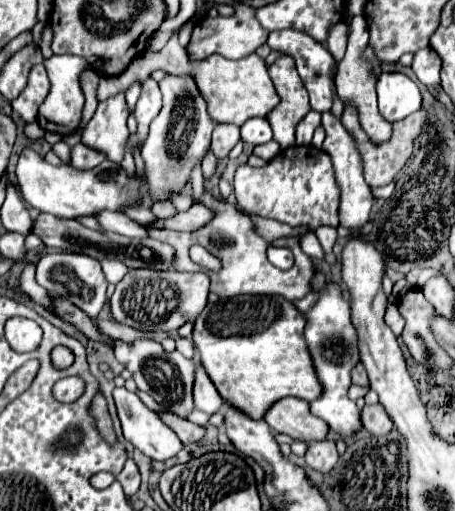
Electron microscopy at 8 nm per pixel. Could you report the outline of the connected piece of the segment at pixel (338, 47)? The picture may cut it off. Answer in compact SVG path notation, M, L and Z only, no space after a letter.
M341 21L341 23L333 25L333 27L329 29L329 33L327 33L325 45L327 45L327 49L331 49L331 53L333 53L333 57L335 57L337 61L341 61L343 55L345 55L347 31L349 31L349 25L347 25L345 21Z

